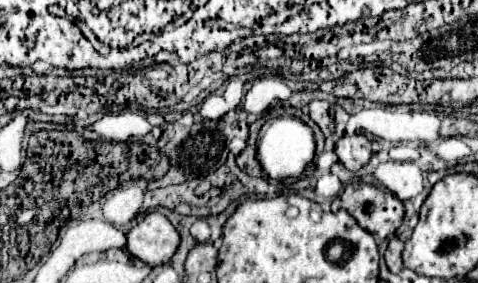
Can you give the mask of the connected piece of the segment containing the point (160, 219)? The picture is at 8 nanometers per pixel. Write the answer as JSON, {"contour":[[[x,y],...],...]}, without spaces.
{"contour":[[[160,212],[146,214],[126,234],[126,238],[128,252],[150,266],[160,266],[168,262],[180,244],[180,234]]]}

